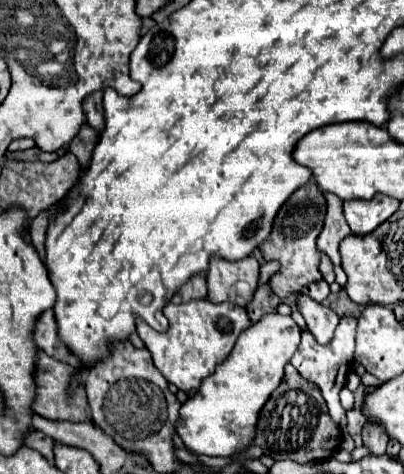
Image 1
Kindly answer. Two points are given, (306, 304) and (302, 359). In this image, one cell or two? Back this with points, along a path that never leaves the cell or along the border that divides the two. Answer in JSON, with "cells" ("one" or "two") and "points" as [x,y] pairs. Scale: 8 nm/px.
{"cells":"two","points":[[308,330],[312,335],[314,335],[316,341],[320,345],[327,345],[332,340],[336,327],[338,327],[341,318]]}

